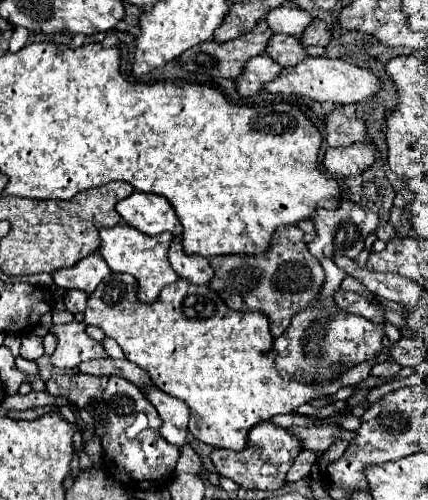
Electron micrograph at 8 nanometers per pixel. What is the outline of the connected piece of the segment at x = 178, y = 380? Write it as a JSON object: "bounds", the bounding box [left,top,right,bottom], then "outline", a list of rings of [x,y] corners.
{"bounds":[85,274,390,450],"outline":[[[109,274],[101,280],[93,294],[89,294],[87,308],[85,308],[85,322],[89,326],[101,328],[109,338],[113,338],[121,348],[129,362],[137,364],[145,370],[151,382],[187,402],[191,410],[189,432],[215,448],[229,448],[229,450],[243,450],[247,442],[247,432],[277,414],[289,414],[297,406],[316,399],[320,396],[332,395],[340,388],[355,385],[369,376],[371,368],[377,362],[385,362],[390,358],[389,351],[379,355],[379,361],[367,361],[349,369],[332,382],[320,385],[306,385],[299,382],[283,382],[275,370],[275,354],[271,350],[273,336],[269,332],[269,322],[265,314],[239,314],[227,310],[223,300],[207,286],[195,286],[187,280],[177,280],[165,286],[159,298],[153,304],[143,304],[137,300],[137,282],[129,274]]]}

